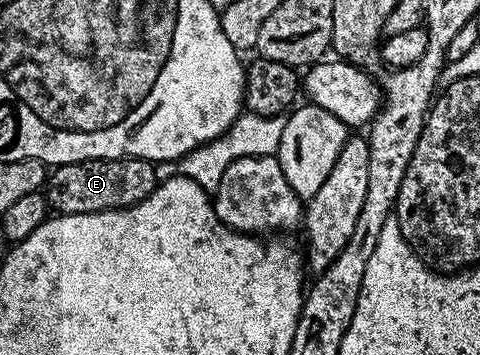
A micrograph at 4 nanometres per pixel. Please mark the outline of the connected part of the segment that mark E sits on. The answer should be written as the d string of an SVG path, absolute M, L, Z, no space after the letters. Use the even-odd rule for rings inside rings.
M124 158L122 160L78 160L50 169L45 195L52 213L93 214L114 208L128 208L153 194L157 177L155 164L150 160Z

